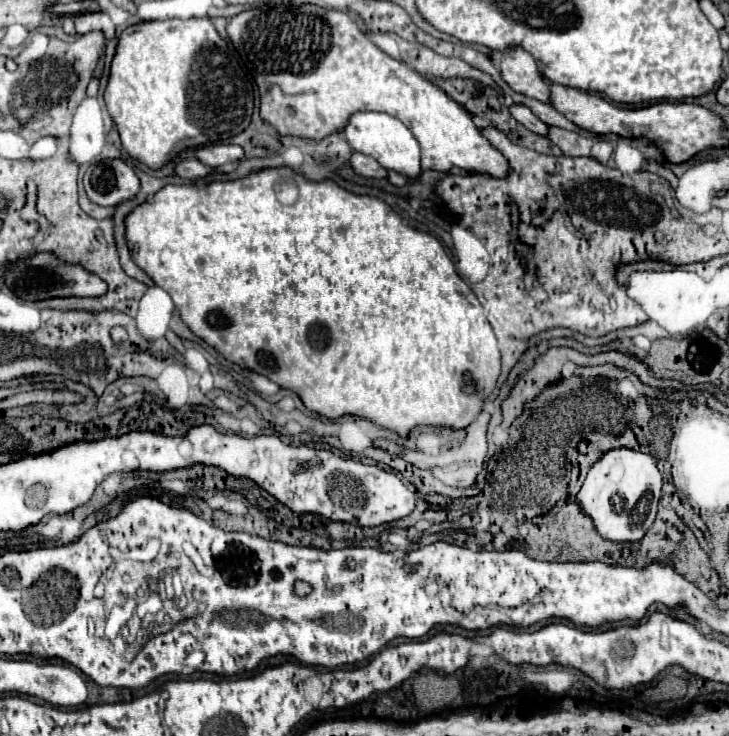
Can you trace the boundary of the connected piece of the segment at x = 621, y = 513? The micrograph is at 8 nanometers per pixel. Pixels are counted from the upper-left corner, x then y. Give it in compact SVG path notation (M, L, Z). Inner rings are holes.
M620 448L606 452L588 472L576 504L580 512L592 520L596 532L610 542L638 542L650 530L656 518L660 500L662 474L656 468L656 458L640 450Z

